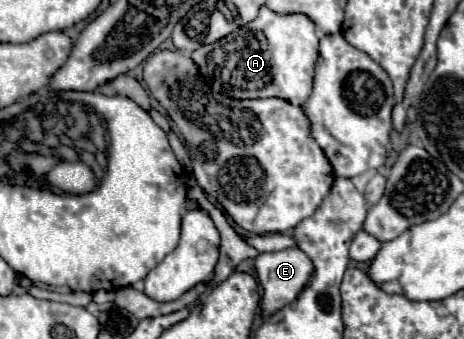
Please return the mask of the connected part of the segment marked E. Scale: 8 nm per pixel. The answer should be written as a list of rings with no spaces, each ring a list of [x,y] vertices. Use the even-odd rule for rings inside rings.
[[[288,247],[282,251],[274,251],[274,253],[260,253],[254,261],[256,261],[258,279],[264,287],[264,295],[262,295],[262,303],[260,303],[260,311],[262,311],[264,319],[270,317],[272,313],[280,311],[284,305],[292,303],[312,275],[312,261],[298,247]]]

